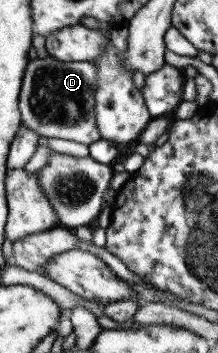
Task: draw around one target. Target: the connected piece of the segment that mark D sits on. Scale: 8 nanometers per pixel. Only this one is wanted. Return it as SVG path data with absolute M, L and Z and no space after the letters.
M35 58L28 62L18 101L25 127L48 138L71 140L88 146L101 139L94 111L97 68L89 61L61 62L55 58Z

